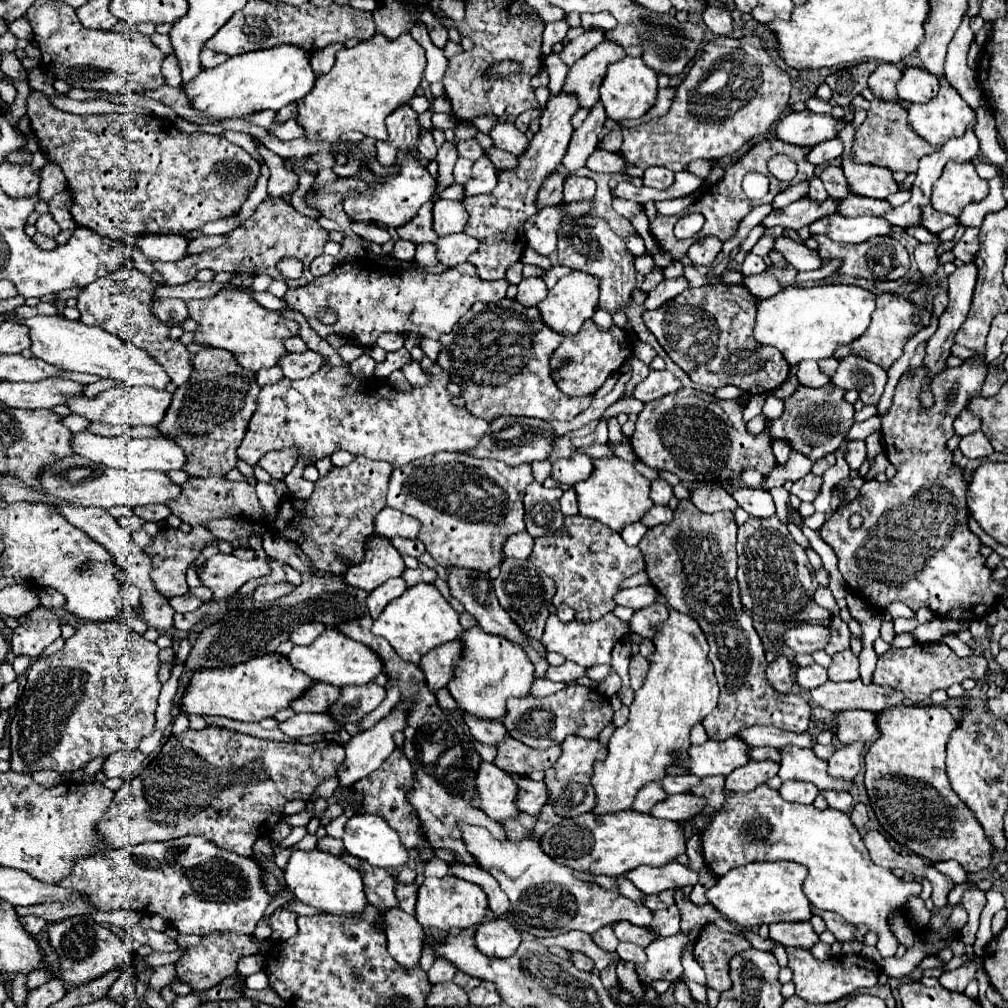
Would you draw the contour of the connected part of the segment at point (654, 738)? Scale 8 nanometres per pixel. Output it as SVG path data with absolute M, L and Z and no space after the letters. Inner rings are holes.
M671 609L669 619L657 627L653 643L657 651L649 657L651 669L643 687L635 691L629 721L609 739L607 757L593 765L591 785L597 795L593 815L631 809L639 787L651 781L659 783L667 775L667 767L681 761L687 763L691 727L701 723L701 719L717 707L719 685L713 675L713 665L707 659L709 645L699 623Z

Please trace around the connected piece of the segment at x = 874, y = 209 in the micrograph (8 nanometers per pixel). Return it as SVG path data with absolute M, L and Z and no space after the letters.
M851 195L839 203L839 213L845 217L857 217L857 215L877 215L883 217L883 213L891 211L893 207L885 199L867 199L859 195Z

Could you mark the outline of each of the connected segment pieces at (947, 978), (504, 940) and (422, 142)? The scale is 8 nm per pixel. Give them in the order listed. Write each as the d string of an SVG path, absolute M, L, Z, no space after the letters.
M976 957L969 963L969 965L963 965L955 971L945 971L941 977L939 977L939 983L949 989L949 991L957 991L957 993L963 993L963 987L969 982L969 978L974 978L977 971L983 968L984 957Z
M495 919L479 925L475 943L483 955L505 959L519 949L521 935L507 919Z
M421 131L421 133L419 133L417 153L419 153L421 157L425 157L427 161L433 161L433 159L437 157L437 147L435 147L433 133L431 133L431 131Z

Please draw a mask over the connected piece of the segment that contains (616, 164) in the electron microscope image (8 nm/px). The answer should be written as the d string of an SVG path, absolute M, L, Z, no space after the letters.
M595 149L593 155L587 159L587 167L591 171L597 173L611 173L611 175L619 175L623 179L627 179L629 175L627 171L627 161L623 159L621 153L611 153L611 151L603 151L603 149Z

